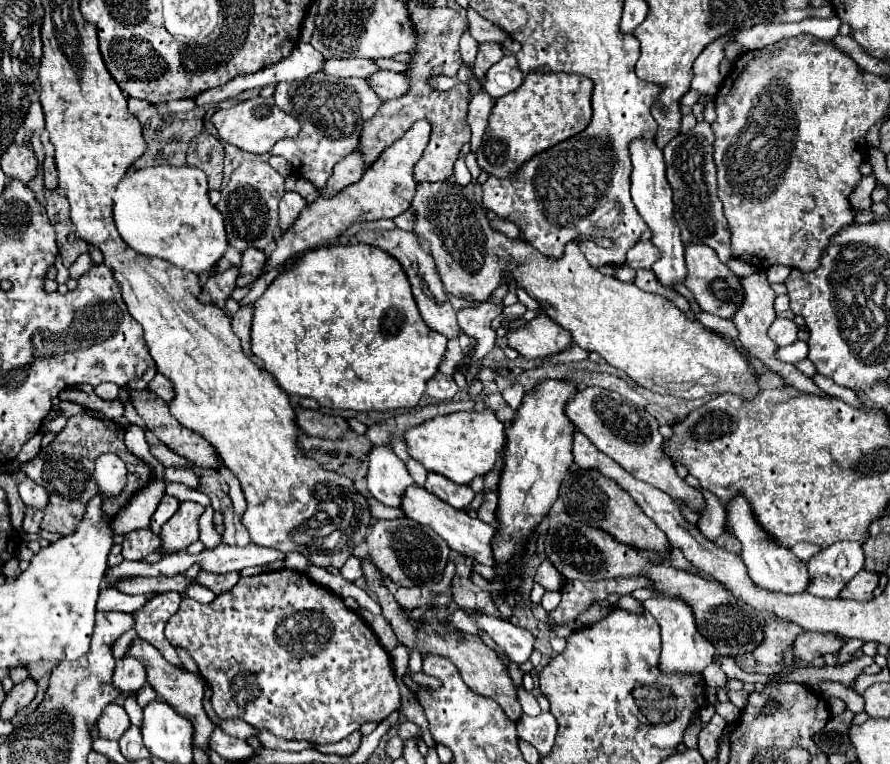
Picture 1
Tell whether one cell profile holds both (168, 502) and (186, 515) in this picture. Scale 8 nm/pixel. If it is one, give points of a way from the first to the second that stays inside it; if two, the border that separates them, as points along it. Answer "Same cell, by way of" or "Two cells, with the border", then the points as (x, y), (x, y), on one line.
Two cells, with the border (159, 535), (162, 532), (164, 523), (178, 510), (179, 502)

